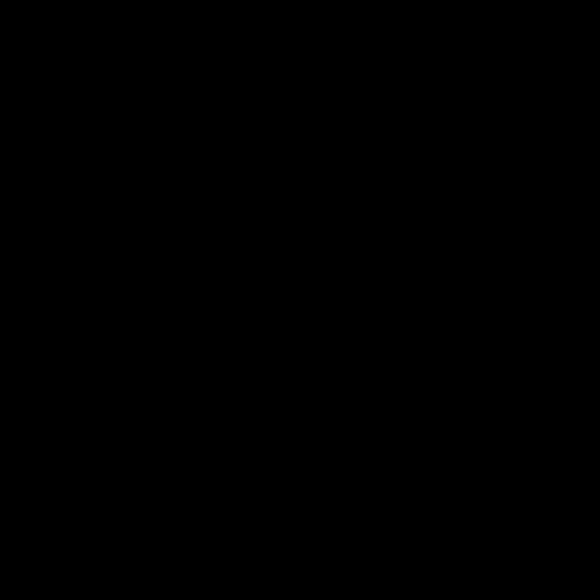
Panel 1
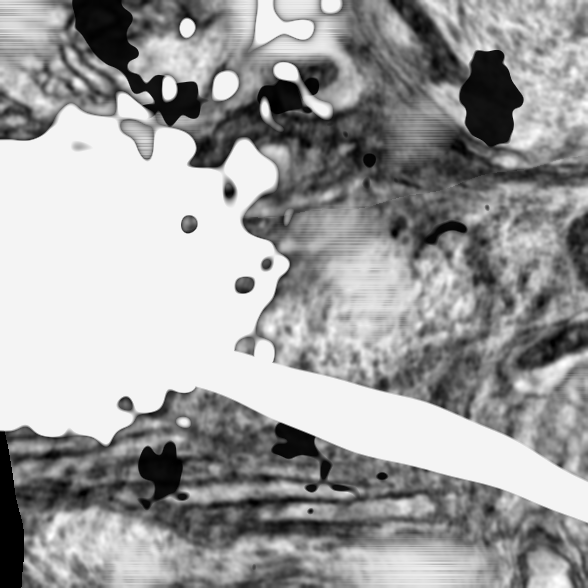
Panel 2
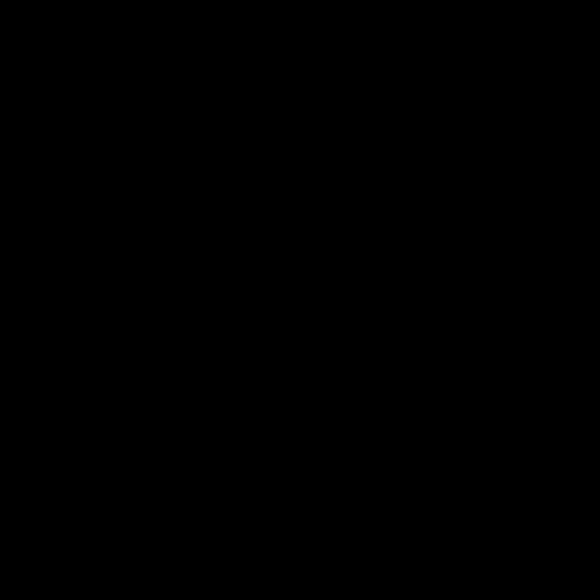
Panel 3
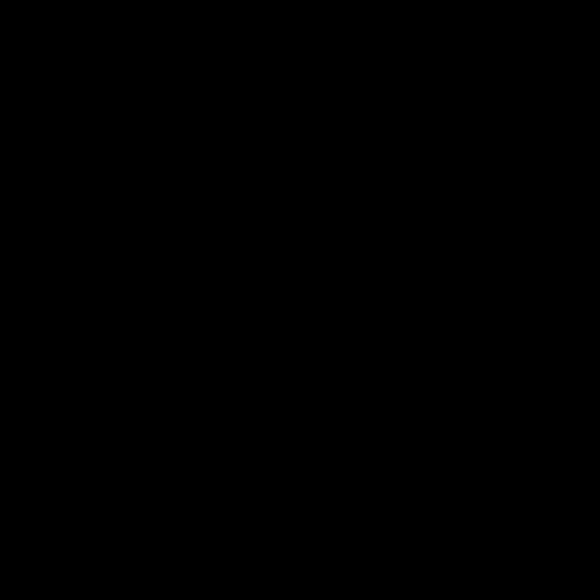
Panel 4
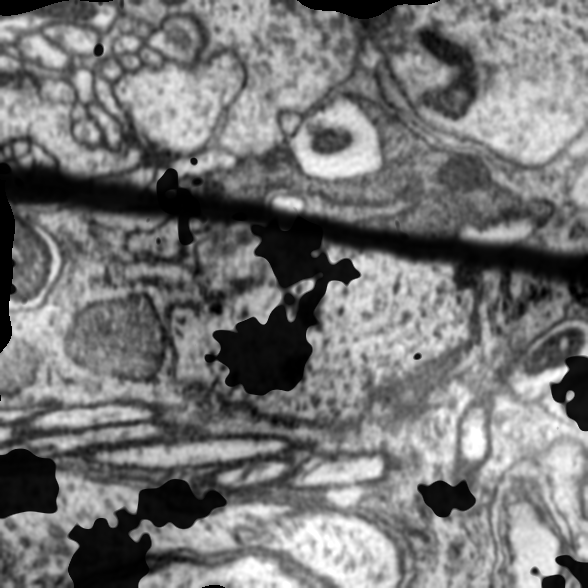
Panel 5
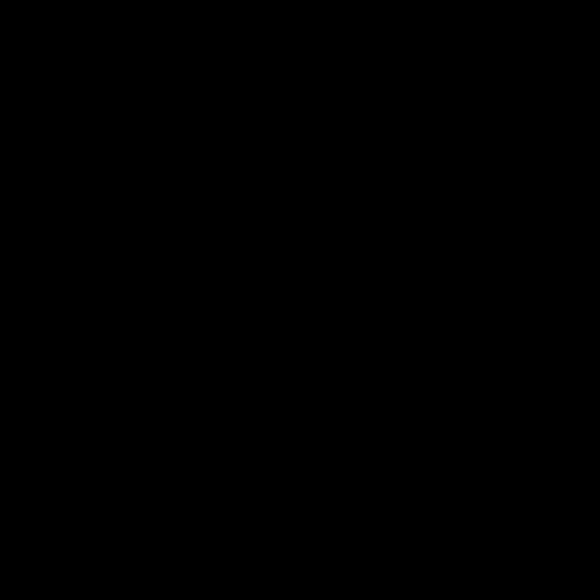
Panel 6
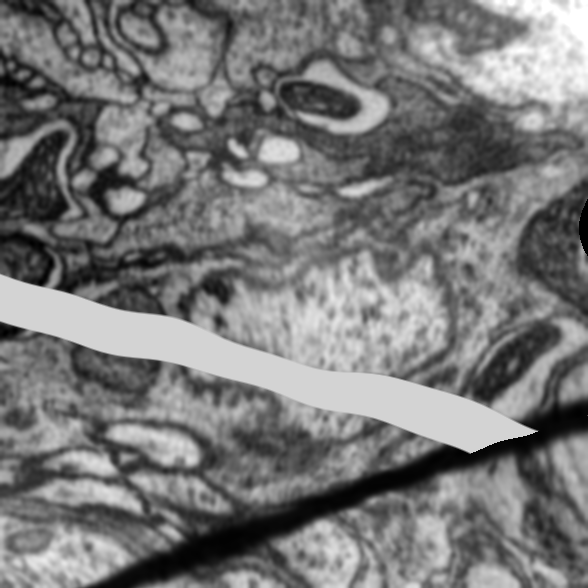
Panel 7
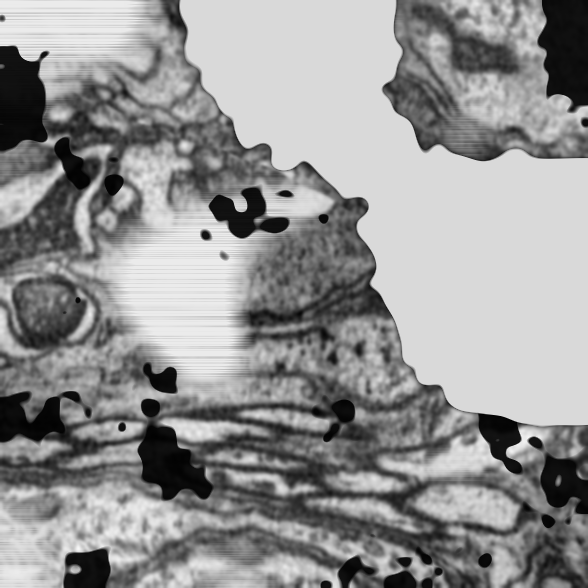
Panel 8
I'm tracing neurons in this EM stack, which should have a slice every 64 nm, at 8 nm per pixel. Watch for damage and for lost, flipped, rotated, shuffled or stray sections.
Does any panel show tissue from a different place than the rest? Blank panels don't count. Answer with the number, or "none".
none

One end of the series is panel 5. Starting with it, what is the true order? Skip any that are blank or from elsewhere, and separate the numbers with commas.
5, 2, 7, 8

